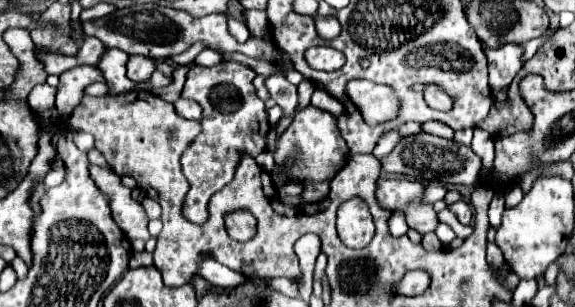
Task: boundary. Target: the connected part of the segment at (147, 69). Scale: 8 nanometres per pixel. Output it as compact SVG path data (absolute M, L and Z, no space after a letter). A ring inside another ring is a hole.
M130 56L128 60L128 78L132 82L148 80L156 70L156 62L146 56Z

